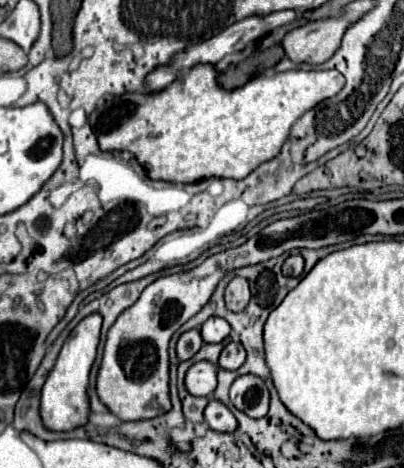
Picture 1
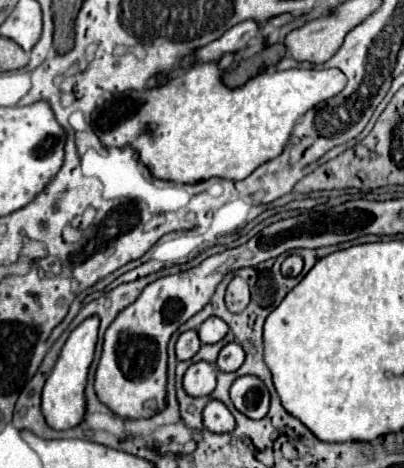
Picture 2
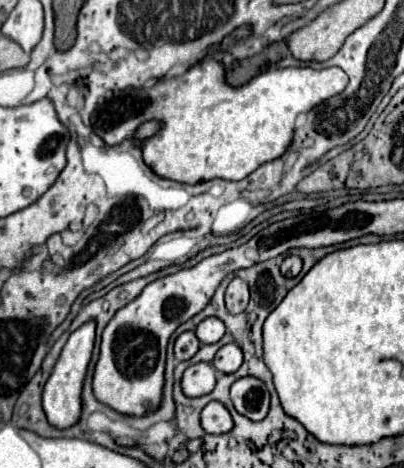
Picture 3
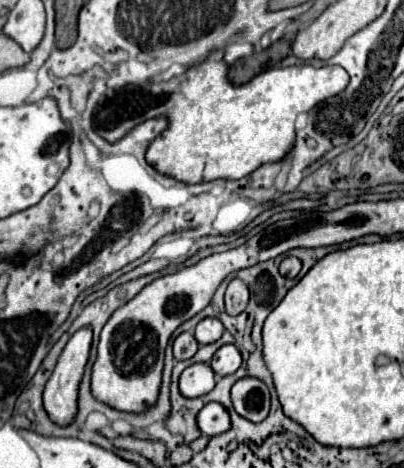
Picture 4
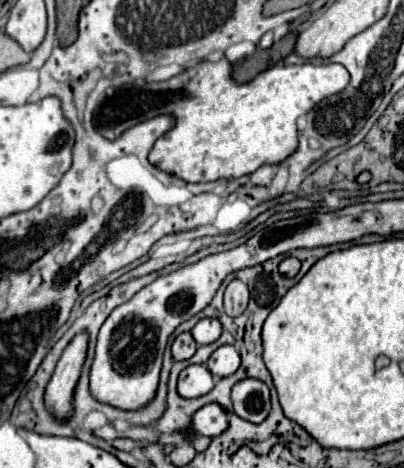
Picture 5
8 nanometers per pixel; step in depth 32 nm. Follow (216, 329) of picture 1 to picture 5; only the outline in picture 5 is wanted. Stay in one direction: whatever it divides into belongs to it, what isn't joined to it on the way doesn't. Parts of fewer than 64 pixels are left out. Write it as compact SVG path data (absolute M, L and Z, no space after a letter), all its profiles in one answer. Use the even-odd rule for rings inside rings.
M204 318L200 320L194 330L192 330L192 336L194 340L202 346L202 344L212 344L220 338L222 334L222 324L216 320L216 318Z

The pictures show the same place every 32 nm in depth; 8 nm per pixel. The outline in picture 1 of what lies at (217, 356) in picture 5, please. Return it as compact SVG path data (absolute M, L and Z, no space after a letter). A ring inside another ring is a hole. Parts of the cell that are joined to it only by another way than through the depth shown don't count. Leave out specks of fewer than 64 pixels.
M230 340L230 342L226 344L226 348L222 350L218 364L220 364L222 368L226 368L226 370L238 370L238 368L244 364L244 360L246 360L244 346L242 346L240 342Z

